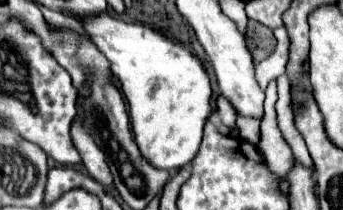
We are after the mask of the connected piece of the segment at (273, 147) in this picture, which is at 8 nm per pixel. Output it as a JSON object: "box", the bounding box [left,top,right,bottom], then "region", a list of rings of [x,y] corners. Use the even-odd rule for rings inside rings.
{"box":[258,80,292,176],"region":[[[272,80],[266,88],[266,100],[264,100],[264,118],[260,124],[262,140],[258,144],[260,152],[264,154],[270,168],[276,170],[276,174],[284,176],[288,172],[288,166],[292,166],[292,150],[286,144],[278,124],[276,124],[276,82]]]}

